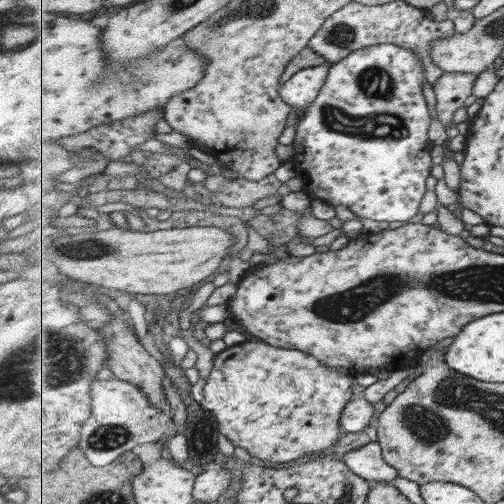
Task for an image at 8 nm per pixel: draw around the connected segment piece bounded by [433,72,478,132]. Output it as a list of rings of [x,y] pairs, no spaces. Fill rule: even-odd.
[[[461,72],[444,73],[433,86],[436,94],[437,119],[442,124],[444,131],[453,124],[453,114],[459,110],[465,100],[473,94],[473,82],[477,75]]]

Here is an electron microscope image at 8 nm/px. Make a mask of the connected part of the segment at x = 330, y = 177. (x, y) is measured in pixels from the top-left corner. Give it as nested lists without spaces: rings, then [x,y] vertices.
[[[378,44],[370,47],[363,47],[347,56],[338,64],[334,64],[330,68],[326,83],[323,85],[317,99],[309,105],[309,107],[299,113],[299,123],[296,128],[293,140],[293,158],[297,177],[303,182],[303,190],[310,194],[311,199],[326,201],[334,206],[348,207],[359,219],[371,219],[377,222],[402,222],[413,218],[419,212],[421,200],[427,192],[427,178],[431,176],[431,149],[429,144],[429,126],[431,126],[431,112],[427,106],[427,100],[423,96],[423,84],[425,84],[424,68],[428,66],[424,64],[425,60],[413,52],[413,48],[403,48],[397,44]]]

